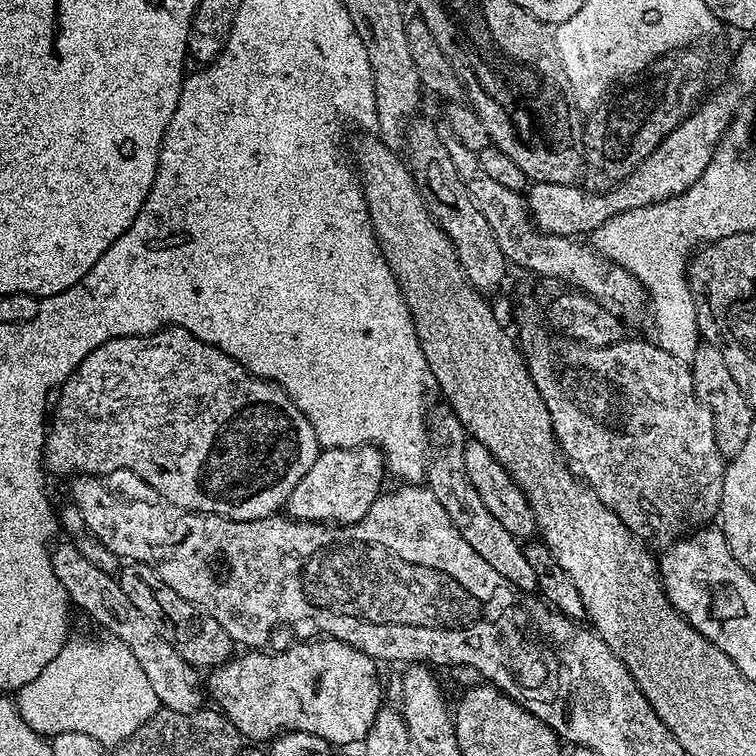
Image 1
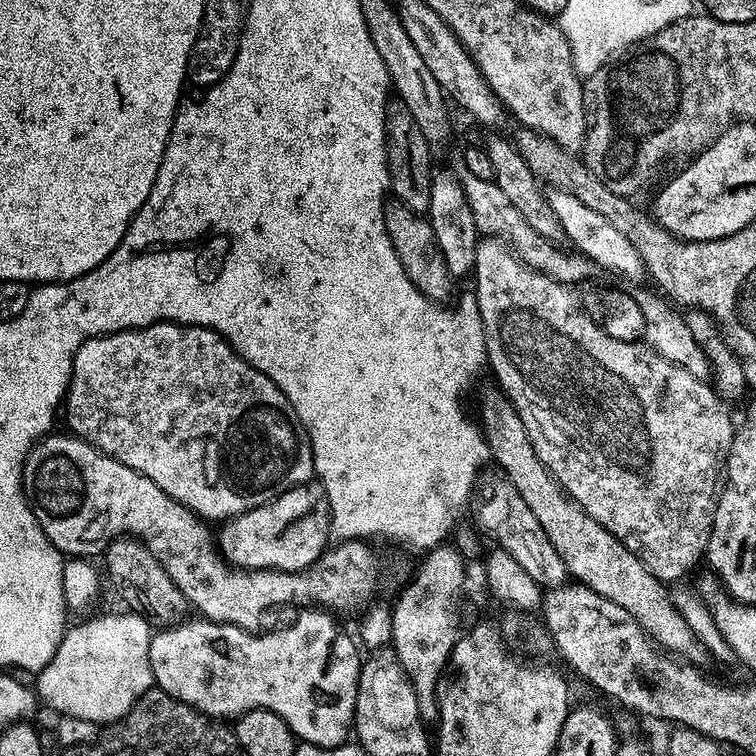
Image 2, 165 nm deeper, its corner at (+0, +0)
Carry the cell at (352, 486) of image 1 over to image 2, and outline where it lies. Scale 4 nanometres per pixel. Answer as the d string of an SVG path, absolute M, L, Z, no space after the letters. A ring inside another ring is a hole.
M298 484L273 498L271 504L263 504L240 516L231 517L221 527L224 529L218 532L218 548L224 558L237 568L301 572L324 555L330 544L331 527L332 513L323 484Z

